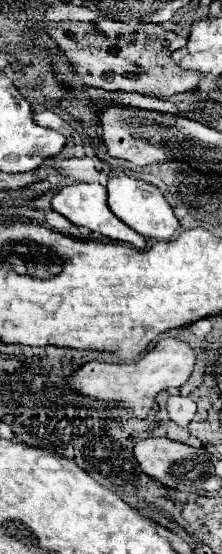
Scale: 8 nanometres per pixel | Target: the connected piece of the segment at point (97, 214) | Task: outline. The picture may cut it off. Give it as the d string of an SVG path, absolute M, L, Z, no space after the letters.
M81 182L81 184L71 184L71 186L65 186L59 190L59 194L53 196L51 200L51 208L59 214L63 214L67 220L71 220L75 226L85 226L93 232L99 232L111 240L119 240L119 242L127 242L135 248L145 248L147 240L145 236L141 236L139 232L131 230L127 224L123 224L107 206L107 188L93 182L93 184L87 184L87 182Z

